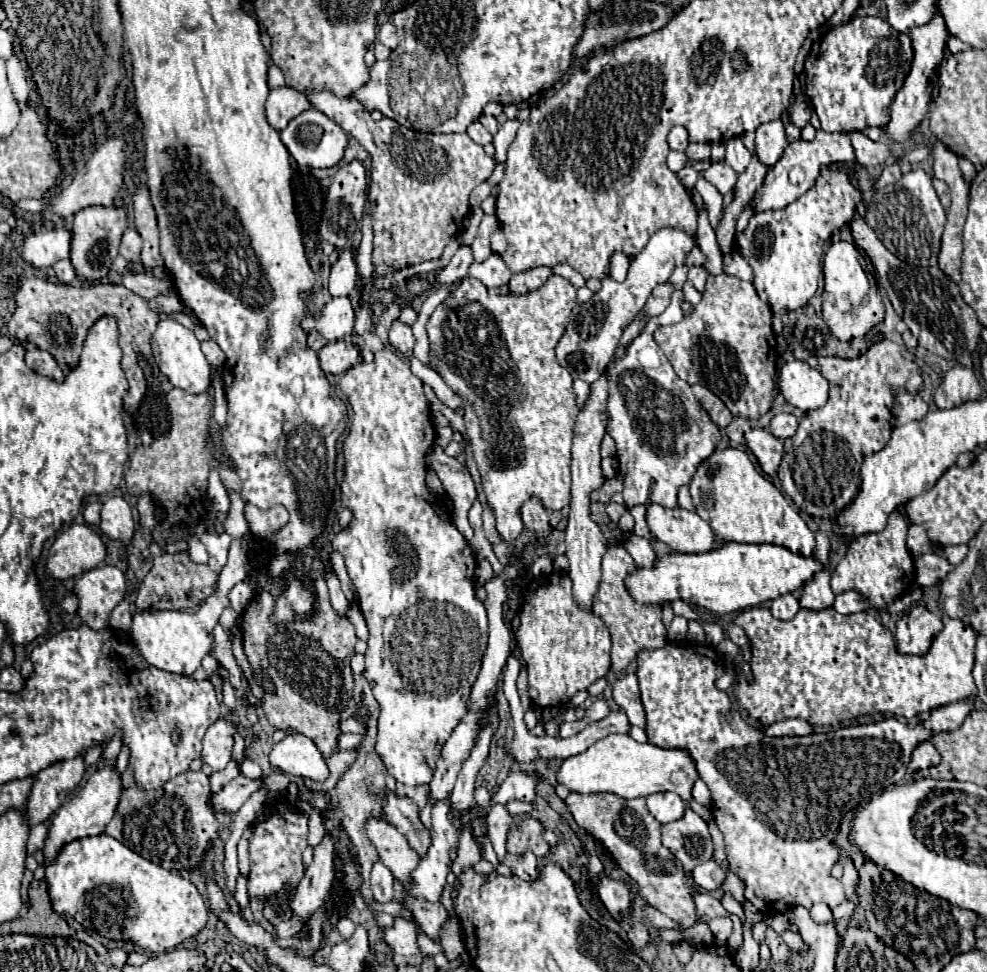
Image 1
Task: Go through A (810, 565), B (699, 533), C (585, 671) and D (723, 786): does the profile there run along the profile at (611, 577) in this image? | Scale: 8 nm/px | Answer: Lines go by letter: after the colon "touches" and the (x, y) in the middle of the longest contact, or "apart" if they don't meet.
A: touches (632, 597)
B: apart
C: touches (610, 636)
D: touches (650, 648)

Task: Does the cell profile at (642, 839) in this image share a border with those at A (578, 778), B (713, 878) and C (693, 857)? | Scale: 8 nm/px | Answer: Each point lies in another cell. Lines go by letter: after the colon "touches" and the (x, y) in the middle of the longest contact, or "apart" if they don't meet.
A: touches (608, 792)
B: touches (692, 881)
C: touches (671, 852)

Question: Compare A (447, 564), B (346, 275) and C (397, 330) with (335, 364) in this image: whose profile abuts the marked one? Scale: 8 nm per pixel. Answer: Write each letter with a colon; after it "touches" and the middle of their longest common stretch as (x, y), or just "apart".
A: touches (350, 368)
B: apart
C: apart

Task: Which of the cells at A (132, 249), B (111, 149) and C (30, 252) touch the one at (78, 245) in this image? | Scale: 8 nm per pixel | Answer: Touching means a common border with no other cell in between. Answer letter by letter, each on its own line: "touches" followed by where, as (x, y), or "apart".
A: touches (120, 239)
B: touches (91, 206)
C: touches (70, 241)

